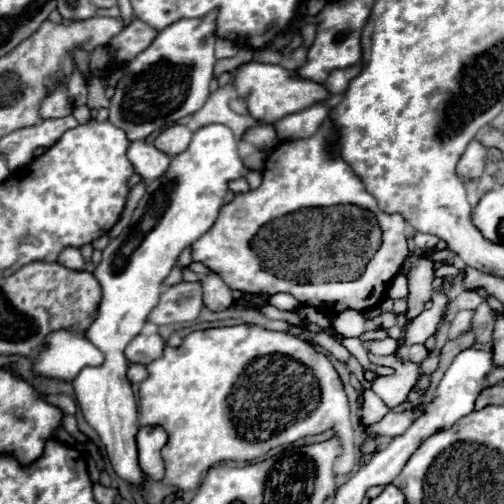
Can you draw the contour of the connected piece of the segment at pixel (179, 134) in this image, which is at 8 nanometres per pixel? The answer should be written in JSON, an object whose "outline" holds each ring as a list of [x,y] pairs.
{"outline":[[[172,125],[168,129],[164,129],[156,139],[154,139],[154,147],[160,149],[162,153],[174,157],[184,153],[184,149],[188,149],[192,139],[192,131],[186,125]]]}

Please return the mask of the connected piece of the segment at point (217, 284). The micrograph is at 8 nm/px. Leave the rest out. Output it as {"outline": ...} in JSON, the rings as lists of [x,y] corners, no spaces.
{"outline":[[[208,273],[206,277],[202,277],[200,283],[202,283],[202,291],[204,291],[204,305],[210,311],[224,311],[234,303],[232,291],[220,279],[218,273]]]}

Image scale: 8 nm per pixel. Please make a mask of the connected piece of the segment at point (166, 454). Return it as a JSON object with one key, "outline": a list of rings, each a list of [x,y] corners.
{"outline":[[[234,325],[234,327],[192,331],[192,333],[188,333],[182,339],[182,343],[178,347],[166,345],[162,357],[152,361],[152,363],[148,363],[146,369],[148,369],[148,377],[140,383],[140,389],[138,389],[138,399],[140,399],[138,421],[140,421],[140,425],[160,425],[168,433],[168,441],[162,447],[162,459],[166,463],[164,485],[172,485],[172,487],[176,487],[180,491],[196,489],[196,487],[200,487],[200,481],[204,479],[204,473],[216,463],[222,463],[222,461],[248,463],[248,461],[258,459],[260,455],[264,455],[266,451],[270,451],[270,449],[274,449],[278,445],[294,443],[294,441],[298,441],[298,439],[302,439],[306,435],[318,435],[318,433],[322,433],[326,429],[332,429],[332,427],[336,429],[336,435],[346,445],[346,455],[342,455],[336,461],[336,475],[348,475],[354,469],[354,465],[356,465],[356,449],[354,449],[354,441],[352,441],[354,439],[354,431],[352,431],[352,425],[350,425],[350,419],[348,419],[348,399],[346,399],[342,381],[340,381],[336,369],[332,367],[332,363],[326,359],[326,355],[314,351],[314,347],[310,343],[306,343],[306,341],[302,341],[298,337],[292,337],[292,335],[280,333],[280,331],[268,331],[268,329],[258,327],[258,325]]]}

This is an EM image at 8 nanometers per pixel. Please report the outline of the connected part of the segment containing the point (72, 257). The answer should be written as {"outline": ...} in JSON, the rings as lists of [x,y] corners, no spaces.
{"outline":[[[68,247],[68,249],[64,249],[60,253],[58,263],[68,267],[68,269],[72,269],[72,271],[84,271],[84,259],[82,259],[82,255],[80,255],[78,249],[72,249],[72,247]]]}

